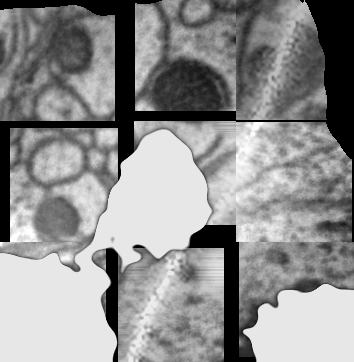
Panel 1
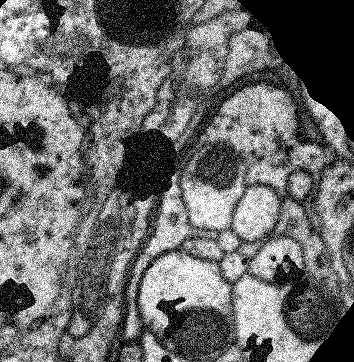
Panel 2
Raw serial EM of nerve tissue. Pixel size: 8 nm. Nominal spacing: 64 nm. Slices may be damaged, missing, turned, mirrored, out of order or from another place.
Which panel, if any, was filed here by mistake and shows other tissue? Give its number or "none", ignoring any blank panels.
none

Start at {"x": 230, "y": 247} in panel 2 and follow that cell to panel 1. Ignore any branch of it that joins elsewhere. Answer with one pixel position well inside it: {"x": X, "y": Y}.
{"x": 95, "y": 160}

